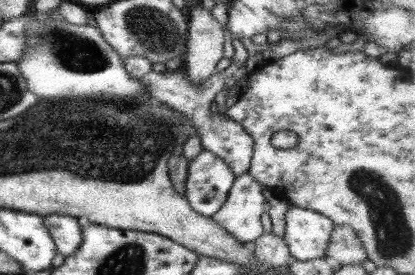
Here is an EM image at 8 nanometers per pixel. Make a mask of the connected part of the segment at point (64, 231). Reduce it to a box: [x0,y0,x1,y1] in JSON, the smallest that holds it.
[42,215,82,257]

